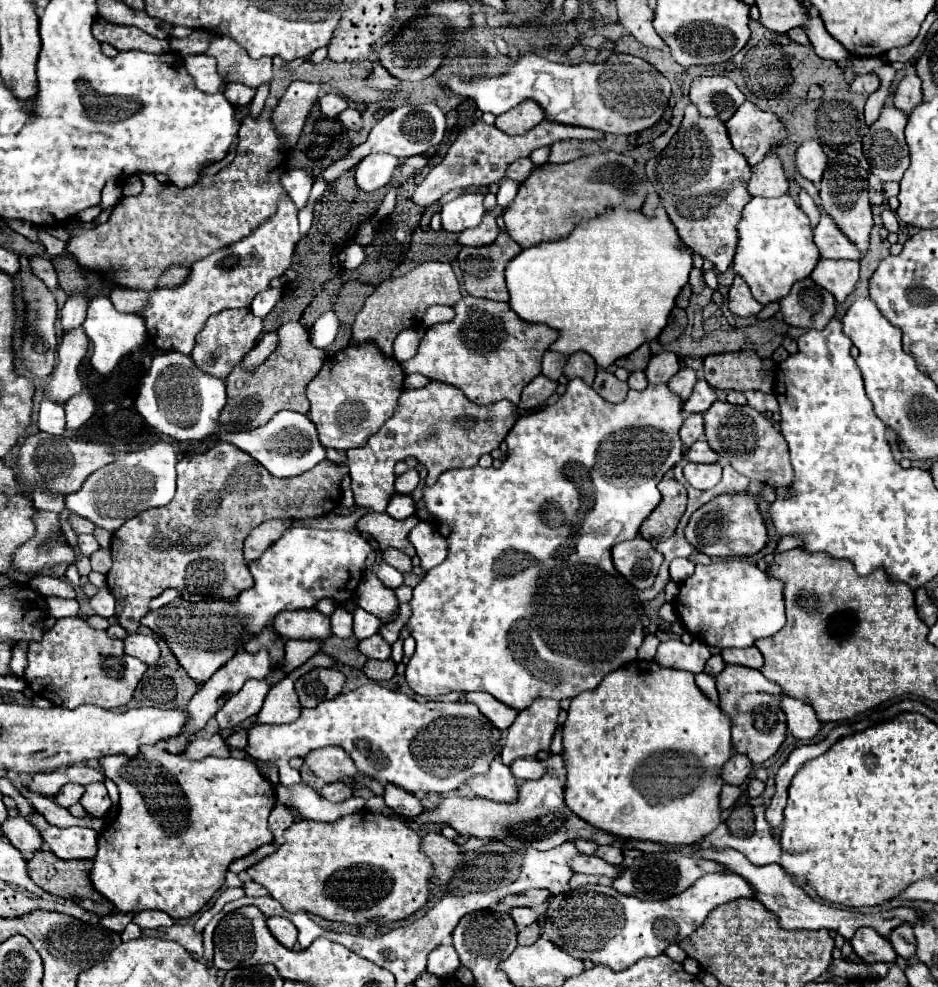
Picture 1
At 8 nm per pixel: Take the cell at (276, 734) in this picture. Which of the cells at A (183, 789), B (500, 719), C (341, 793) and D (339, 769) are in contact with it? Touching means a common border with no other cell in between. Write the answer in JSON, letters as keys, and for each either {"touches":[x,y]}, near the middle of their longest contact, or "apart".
{"A":{"touches":[275,795]},"B":{"touches":[485,715]},"C":{"touches":[333,801]},"D":{"touches":[339,748]}}

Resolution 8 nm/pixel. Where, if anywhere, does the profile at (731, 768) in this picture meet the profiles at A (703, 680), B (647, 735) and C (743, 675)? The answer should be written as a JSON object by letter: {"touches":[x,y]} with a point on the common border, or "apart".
{"A":"apart","B":{"touches":[723,765]},"C":{"touches":[746,757]}}

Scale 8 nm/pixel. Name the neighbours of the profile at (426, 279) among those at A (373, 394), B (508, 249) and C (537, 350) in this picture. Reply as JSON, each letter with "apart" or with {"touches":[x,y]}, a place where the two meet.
{"A":{"touches":[375,344]},"B":{"touches":[460,285]},"C":{"touches":[458,300]}}

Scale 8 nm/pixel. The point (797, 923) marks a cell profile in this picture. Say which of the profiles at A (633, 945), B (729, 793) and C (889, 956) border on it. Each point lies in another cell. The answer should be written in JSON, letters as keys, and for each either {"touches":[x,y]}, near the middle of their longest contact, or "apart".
{"A":{"touches":[744,879]},"B":"apart","C":{"touches":[868,927]}}

